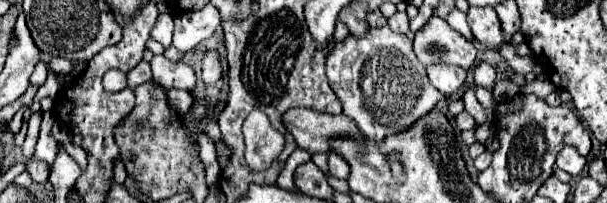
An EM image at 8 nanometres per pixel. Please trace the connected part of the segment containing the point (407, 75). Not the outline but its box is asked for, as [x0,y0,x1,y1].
[326,26,444,142]

